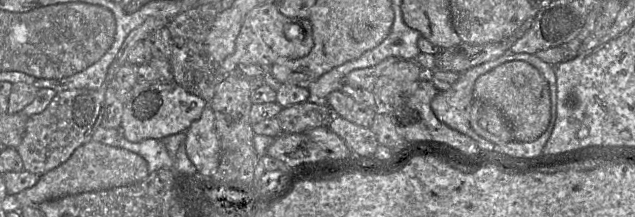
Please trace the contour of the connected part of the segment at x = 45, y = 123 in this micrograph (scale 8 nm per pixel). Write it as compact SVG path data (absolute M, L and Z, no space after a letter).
M147 18L125 39L117 56L108 68L105 82L95 90L72 89L56 93L47 108L39 114L28 118L26 130L20 145L16 148L24 170L42 176L48 171L66 162L73 152L92 140L103 118L103 104L108 84L115 78L117 71L127 62L128 54L138 42L143 42L152 32L167 27L170 19Z

